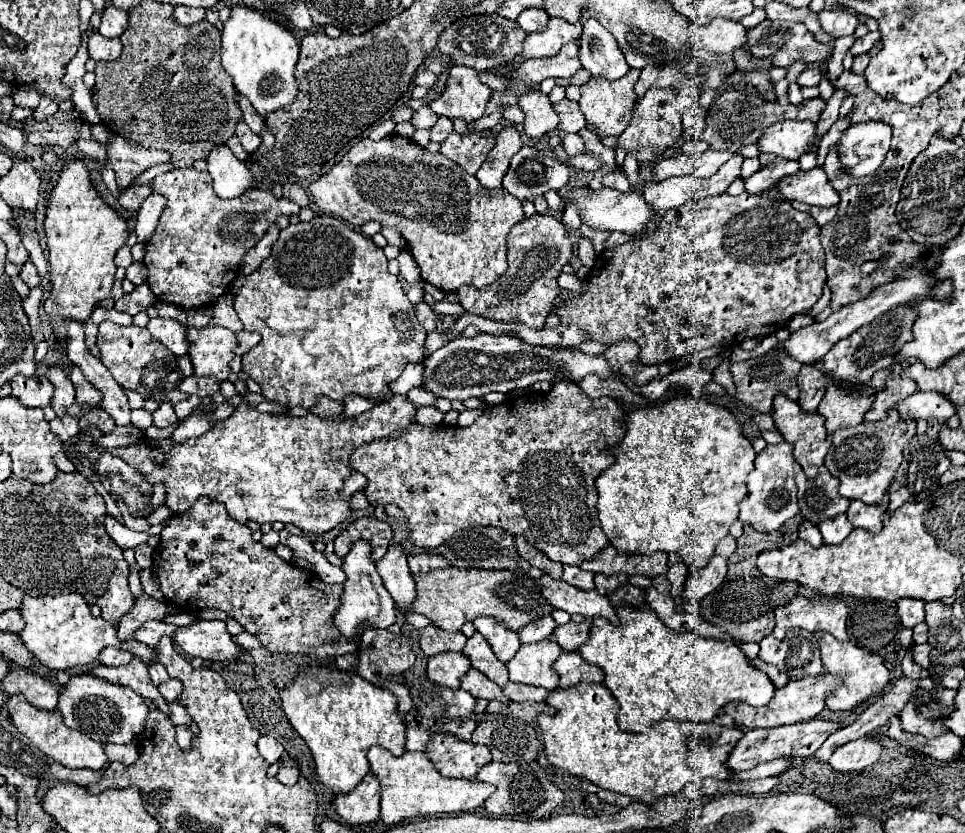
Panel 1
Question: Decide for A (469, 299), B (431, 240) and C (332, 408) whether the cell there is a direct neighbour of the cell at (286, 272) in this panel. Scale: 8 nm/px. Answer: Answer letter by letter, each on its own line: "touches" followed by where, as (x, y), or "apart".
A: apart
B: touches (339, 219)
C: touches (327, 397)

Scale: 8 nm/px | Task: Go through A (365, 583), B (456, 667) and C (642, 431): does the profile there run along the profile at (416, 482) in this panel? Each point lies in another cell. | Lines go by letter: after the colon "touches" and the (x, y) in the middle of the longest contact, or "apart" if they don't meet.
A: apart
B: apart
C: touches (601, 472)

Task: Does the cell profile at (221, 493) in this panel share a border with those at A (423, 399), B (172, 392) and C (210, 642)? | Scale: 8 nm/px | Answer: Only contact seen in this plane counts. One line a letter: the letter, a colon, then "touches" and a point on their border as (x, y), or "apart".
A: touches (410, 402)
B: apart
C: apart

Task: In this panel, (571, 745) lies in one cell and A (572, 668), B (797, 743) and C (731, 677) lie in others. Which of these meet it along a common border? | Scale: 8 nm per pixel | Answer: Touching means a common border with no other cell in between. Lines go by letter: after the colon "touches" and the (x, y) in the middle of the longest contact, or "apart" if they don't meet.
A: touches (579, 682)
B: touches (731, 752)
C: touches (652, 723)

